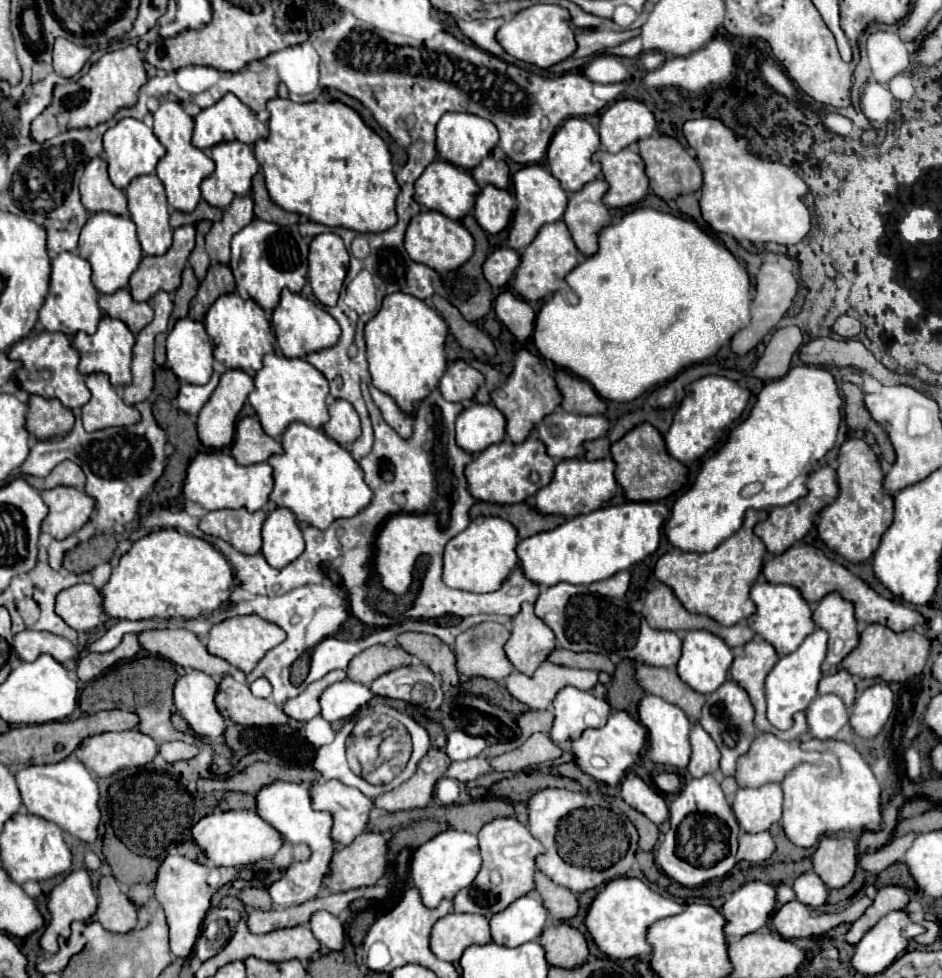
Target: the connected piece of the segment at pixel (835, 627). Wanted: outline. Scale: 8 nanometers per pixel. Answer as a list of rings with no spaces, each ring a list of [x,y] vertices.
[[[828,594],[822,598],[812,614],[814,624],[828,632],[828,654],[822,664],[822,672],[830,672],[832,666],[840,664],[856,646],[858,630],[854,618],[854,606],[840,594]]]

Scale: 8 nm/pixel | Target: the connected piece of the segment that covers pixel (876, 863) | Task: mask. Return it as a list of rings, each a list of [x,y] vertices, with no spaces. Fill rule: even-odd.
[[[906,834],[906,836],[900,836],[900,838],[892,838],[882,848],[878,848],[874,852],[868,852],[868,854],[862,854],[860,856],[860,866],[866,872],[876,872],[876,874],[886,870],[888,866],[892,866],[894,862],[900,862],[904,858],[904,854],[910,848],[910,844],[914,842],[914,838],[916,838],[916,834]]]

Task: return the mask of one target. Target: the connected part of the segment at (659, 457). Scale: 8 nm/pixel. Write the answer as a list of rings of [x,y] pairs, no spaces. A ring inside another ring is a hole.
[[[640,424],[634,430],[630,430],[626,436],[612,444],[610,452],[612,460],[616,462],[616,480],[622,486],[628,500],[634,502],[662,500],[686,484],[688,468],[666,452],[662,434],[650,424]]]

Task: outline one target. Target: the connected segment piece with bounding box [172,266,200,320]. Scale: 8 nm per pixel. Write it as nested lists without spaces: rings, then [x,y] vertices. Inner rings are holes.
[[[186,266],[184,272],[182,272],[182,284],[180,284],[180,288],[174,292],[174,312],[172,312],[172,320],[178,320],[178,318],[188,316],[188,304],[190,304],[190,300],[194,298],[196,290],[198,290],[198,284],[200,284],[200,282],[196,280],[192,268]]]

